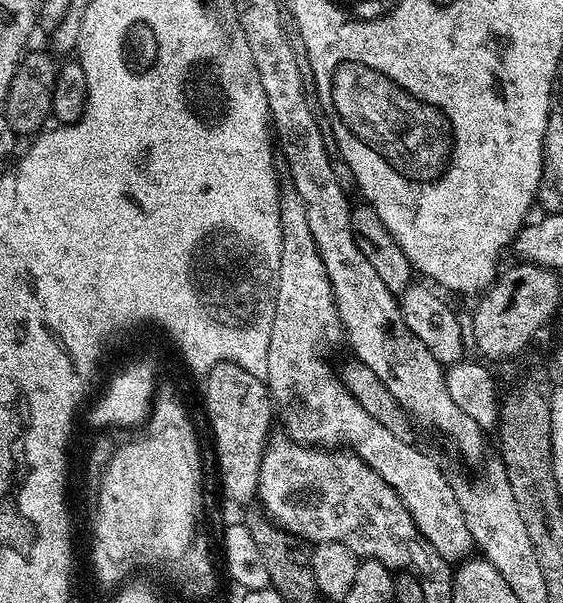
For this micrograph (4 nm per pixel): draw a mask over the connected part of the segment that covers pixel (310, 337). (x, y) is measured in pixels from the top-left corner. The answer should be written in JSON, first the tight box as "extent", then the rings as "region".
{"extent":[264,185,475,563],"region":[[[283,185],[280,193],[282,195],[280,276],[276,292],[276,312],[272,320],[272,340],[268,340],[268,372],[264,381],[277,413],[278,410],[282,413],[281,429],[295,442],[319,448],[343,446],[359,454],[396,491],[406,505],[406,511],[414,518],[419,535],[447,562],[457,563],[475,549],[475,544],[472,532],[468,532],[468,524],[462,515],[458,497],[454,494],[451,479],[446,479],[441,468],[424,451],[417,450],[414,442],[396,440],[396,436],[392,436],[392,432],[388,432],[388,428],[380,424],[380,420],[374,420],[346,391],[346,385],[343,384],[341,377],[335,371],[333,374],[329,364],[322,359],[338,341],[340,343],[343,341],[342,321],[334,303],[332,284],[328,280],[324,260],[320,260],[316,240],[312,240],[312,232],[308,229],[308,216],[304,212],[304,204],[294,191],[293,185]]]}

